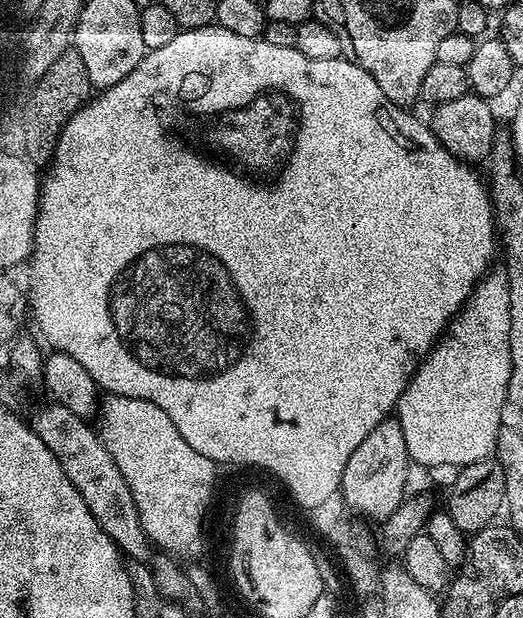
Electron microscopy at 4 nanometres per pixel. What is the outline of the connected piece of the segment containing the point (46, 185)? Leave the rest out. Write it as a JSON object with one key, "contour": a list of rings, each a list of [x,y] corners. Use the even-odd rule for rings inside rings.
{"contour":[[[215,25],[182,29],[174,41],[162,45],[162,49],[145,50],[142,61],[130,73],[130,77],[122,77],[118,85],[103,88],[95,97],[88,100],[83,107],[77,107],[74,117],[66,121],[56,142],[56,152],[52,154],[52,162],[47,168],[40,185],[40,207],[36,210],[36,228],[32,242],[32,284],[30,286],[30,315],[36,318],[44,339],[49,348],[65,351],[90,377],[94,377],[97,388],[108,395],[122,397],[138,397],[142,401],[150,401],[174,421],[178,433],[186,437],[192,448],[198,449],[202,457],[216,455],[220,461],[237,459],[248,467],[268,467],[272,475],[281,479],[283,486],[296,487],[295,493],[312,493],[312,489],[328,493],[328,483],[336,477],[336,463],[346,463],[344,457],[350,457],[358,445],[362,445],[366,435],[383,419],[389,418],[397,410],[402,393],[416,368],[423,363],[445,334],[446,328],[460,313],[460,308],[472,296],[477,283],[488,274],[493,266],[492,258],[498,255],[498,232],[496,229],[496,212],[492,209],[492,197],[475,166],[462,159],[455,159],[438,141],[431,126],[424,123],[416,115],[411,115],[408,107],[400,107],[382,89],[378,89],[378,81],[366,73],[358,64],[343,57],[330,61],[318,61],[314,57],[306,57],[296,46],[282,49],[279,45],[270,45],[262,37],[238,37],[238,33],[230,33],[230,29],[222,29]],[[200,51],[216,51],[216,59],[204,59],[200,63]],[[164,247],[180,247],[176,251],[176,260],[172,267],[167,267],[168,251]]]}

